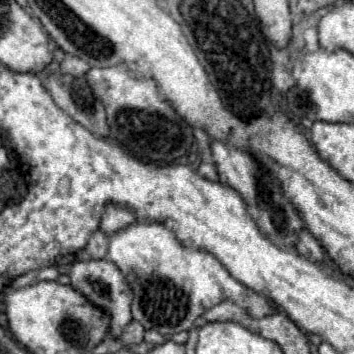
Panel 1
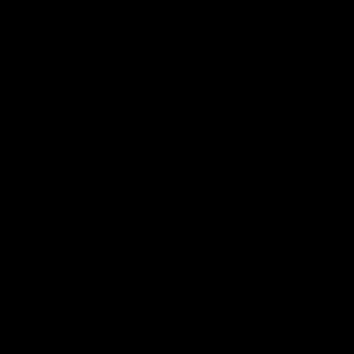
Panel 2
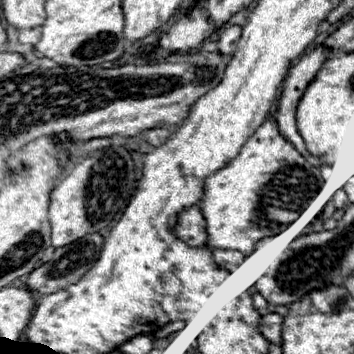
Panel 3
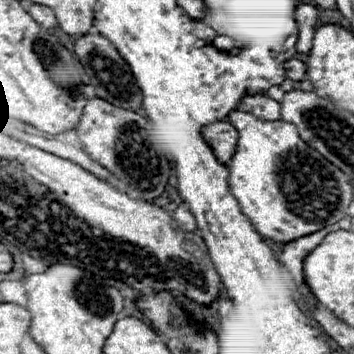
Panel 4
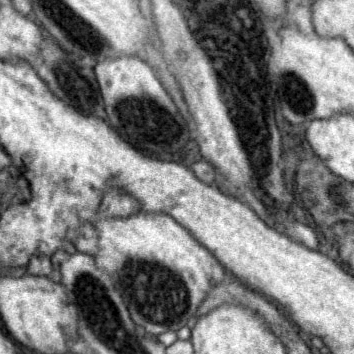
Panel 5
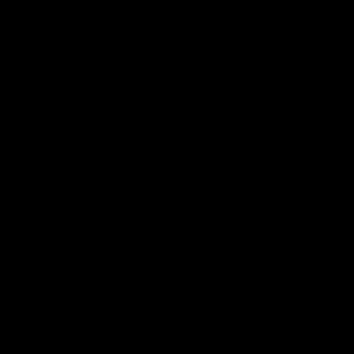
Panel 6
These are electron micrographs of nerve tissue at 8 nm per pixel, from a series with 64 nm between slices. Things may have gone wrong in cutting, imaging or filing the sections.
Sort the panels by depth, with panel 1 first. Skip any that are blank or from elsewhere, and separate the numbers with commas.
1, 3, 5, 4

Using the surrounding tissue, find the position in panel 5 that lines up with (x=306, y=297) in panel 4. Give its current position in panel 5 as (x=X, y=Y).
(x=263, y=303)

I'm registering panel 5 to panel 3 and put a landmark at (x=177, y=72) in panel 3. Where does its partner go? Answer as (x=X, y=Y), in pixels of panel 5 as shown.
(x=274, y=181)

